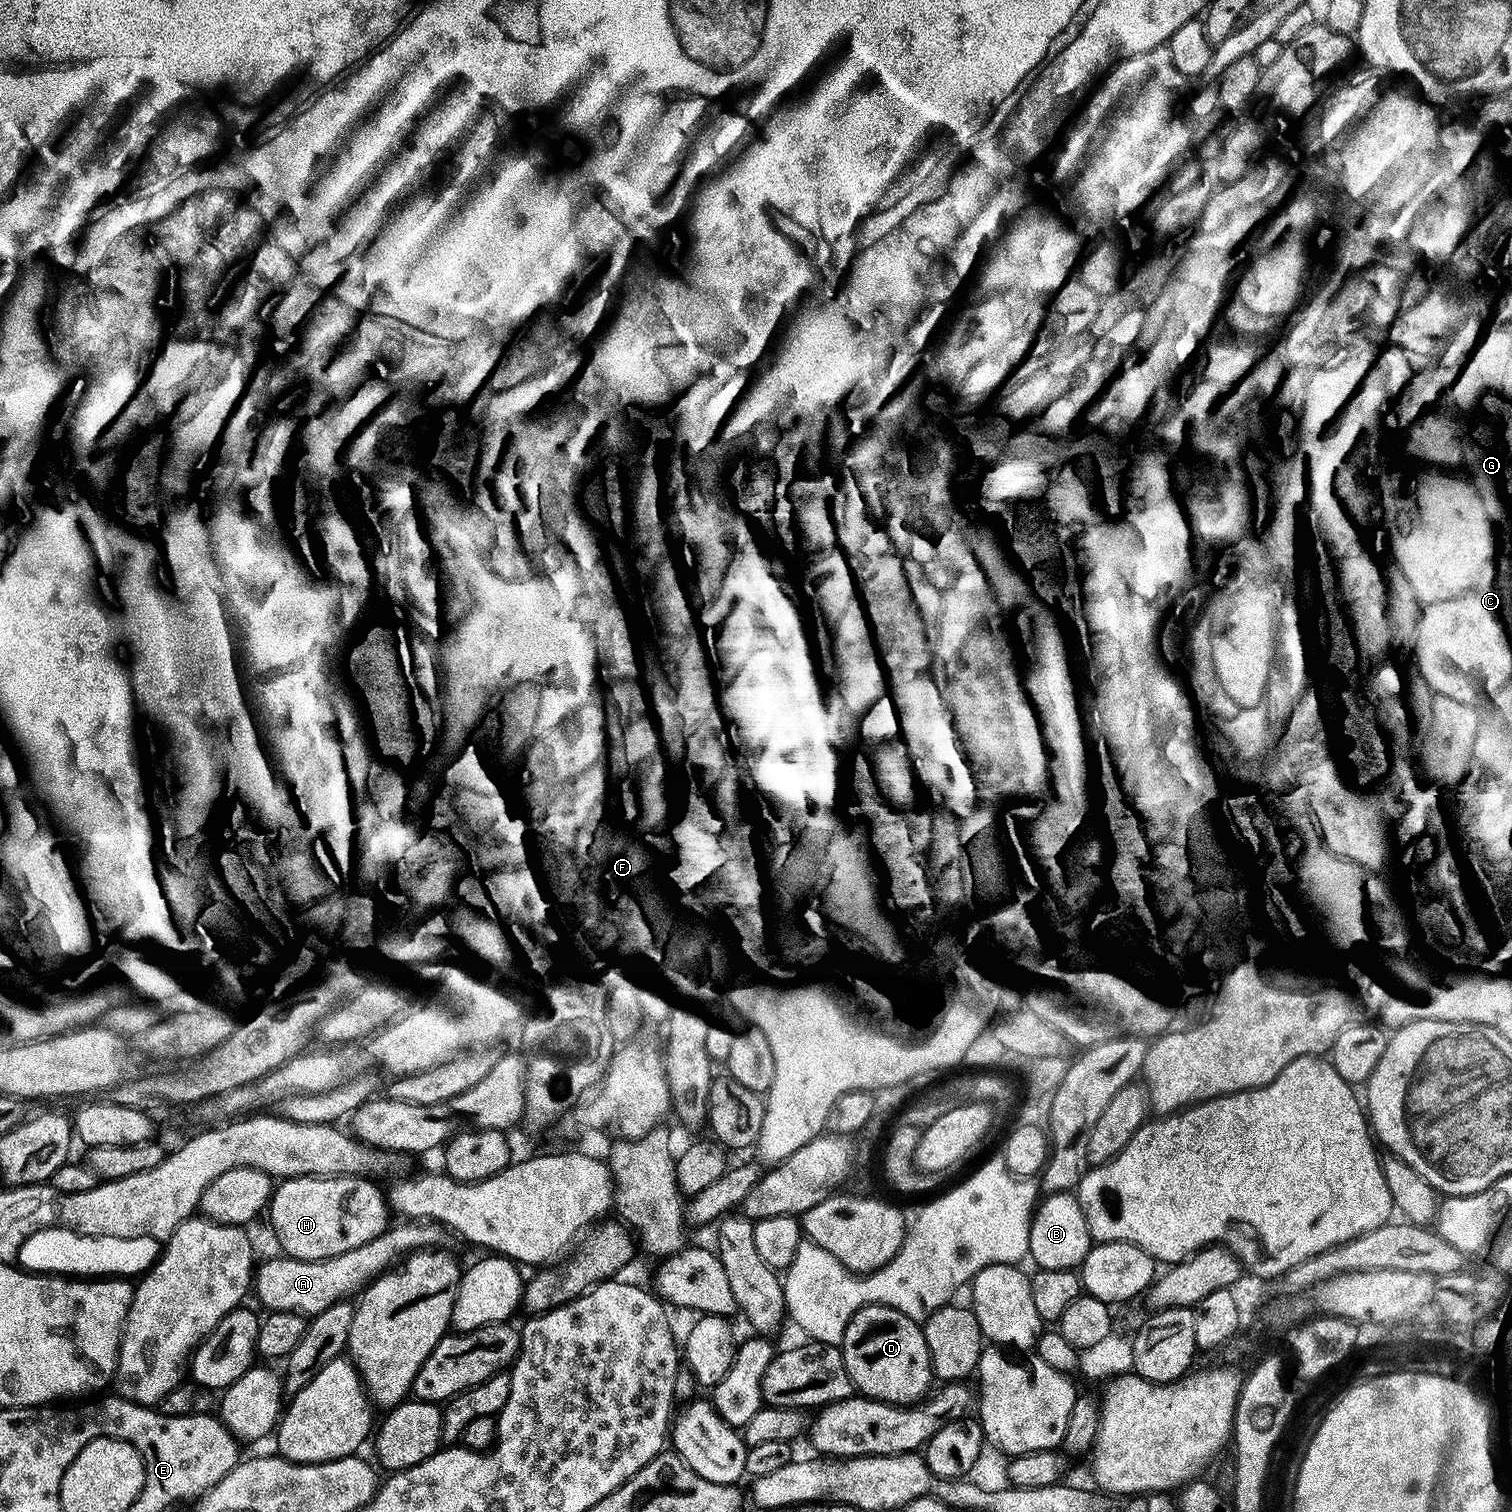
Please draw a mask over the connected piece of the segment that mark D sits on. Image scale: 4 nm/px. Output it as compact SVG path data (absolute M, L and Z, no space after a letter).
M865 1304L850 1318L842 1334L839 1349L846 1362L846 1374L850 1374L852 1379L852 1387L861 1396L869 1396L871 1400L881 1400L887 1404L907 1406L920 1403L933 1391L934 1377L930 1350L926 1350L923 1327L896 1308L885 1304Z

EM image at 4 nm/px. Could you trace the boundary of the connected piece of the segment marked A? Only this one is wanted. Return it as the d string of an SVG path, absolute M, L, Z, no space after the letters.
M435 1222L393 1223L387 1232L378 1234L370 1242L346 1254L338 1254L325 1260L293 1260L279 1258L268 1260L254 1272L254 1296L265 1304L268 1312L298 1312L305 1318L316 1316L331 1304L341 1303L348 1295L359 1293L368 1287L376 1277L389 1271L410 1252L436 1250L446 1237L444 1225Z

